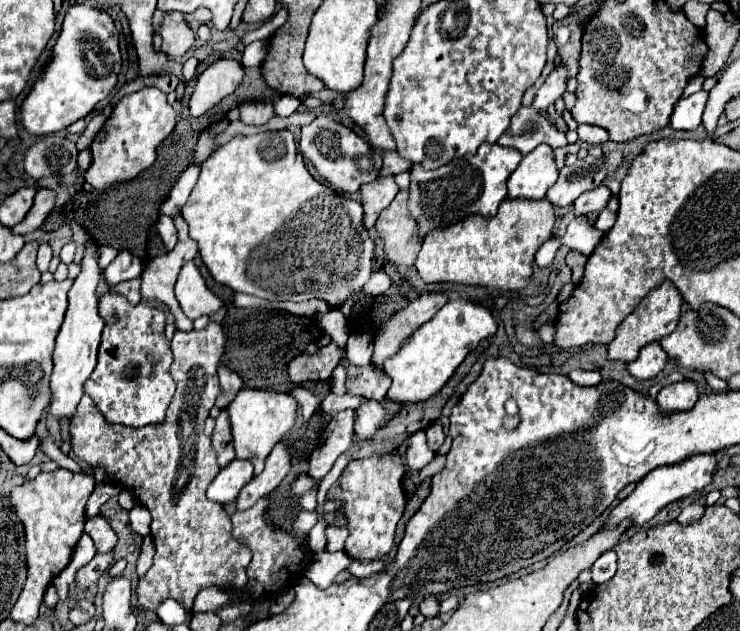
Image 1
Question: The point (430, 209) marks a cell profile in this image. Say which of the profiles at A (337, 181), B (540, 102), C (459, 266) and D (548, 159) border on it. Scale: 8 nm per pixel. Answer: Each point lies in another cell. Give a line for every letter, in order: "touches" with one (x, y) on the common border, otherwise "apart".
A: apart
B: apart
C: touches (467, 217)
D: touches (510, 175)

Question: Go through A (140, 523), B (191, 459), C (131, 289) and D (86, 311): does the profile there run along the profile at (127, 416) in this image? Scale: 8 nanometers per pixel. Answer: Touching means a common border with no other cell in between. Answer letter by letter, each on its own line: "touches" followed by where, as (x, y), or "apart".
A: apart
B: touches (148, 424)
C: touches (125, 297)
D: touches (98, 346)

